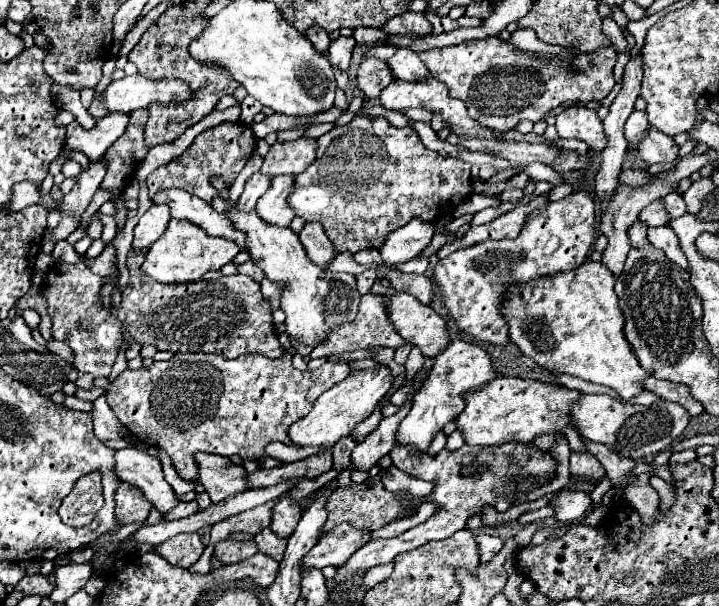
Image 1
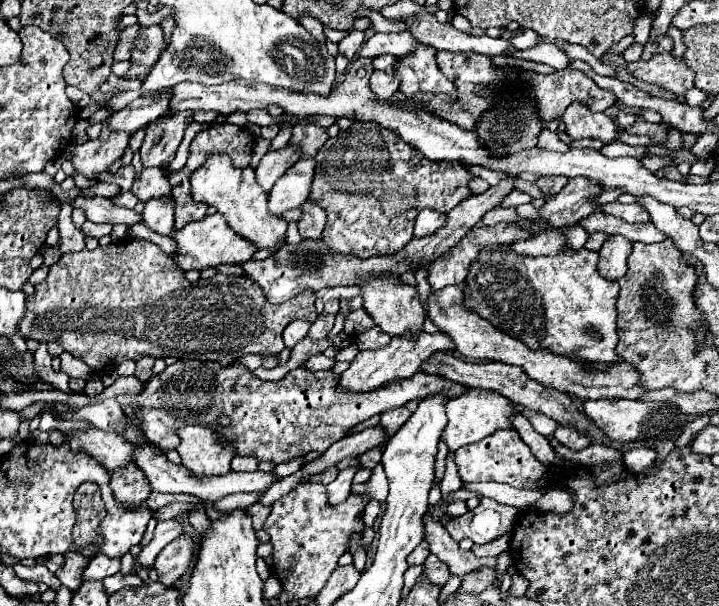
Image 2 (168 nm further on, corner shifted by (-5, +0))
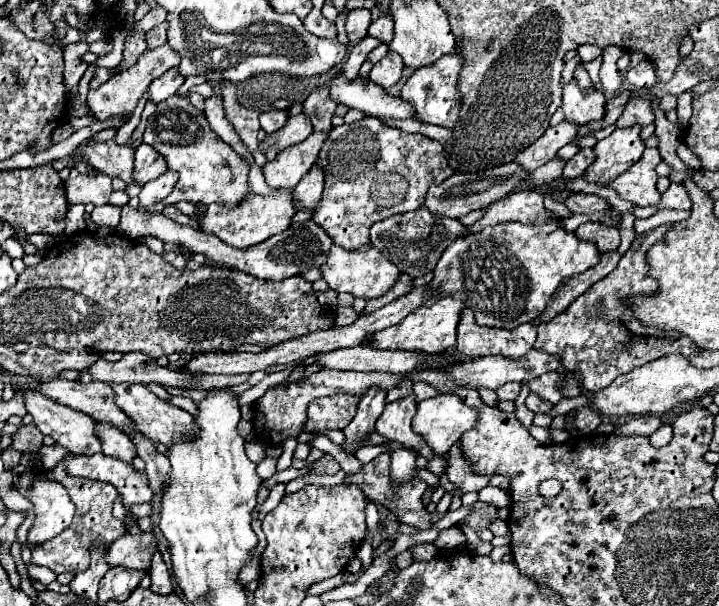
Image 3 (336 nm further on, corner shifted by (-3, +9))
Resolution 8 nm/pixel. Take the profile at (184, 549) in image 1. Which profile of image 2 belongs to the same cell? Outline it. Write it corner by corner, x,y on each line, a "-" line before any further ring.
180,535
178,539
174,539
166,549
162,549
162,553
158,555
158,563
154,563
158,581
166,589
172,589
176,579
188,571
188,563
192,569
194,555
196,555
196,543
188,535

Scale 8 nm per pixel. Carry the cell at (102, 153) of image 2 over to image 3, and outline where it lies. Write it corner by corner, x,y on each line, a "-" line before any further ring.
160,46
160,48
154,48
154,50
146,50
138,62
128,68
128,70
122,70
120,74
114,74
108,82
104,82
102,86
98,86
96,90
90,90
88,92
88,106
90,106
90,112
96,116
98,122
106,122
110,118
122,118
122,120
128,120
130,114
134,112
136,104
140,102
140,98
144,96
144,90
148,88
148,84
162,76
166,70
170,70
172,66
178,66
180,64
180,56
168,46

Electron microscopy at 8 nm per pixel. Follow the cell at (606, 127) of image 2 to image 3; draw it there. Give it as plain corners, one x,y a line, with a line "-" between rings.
572,80
570,84
564,86
562,110
564,110
564,120
576,126
602,122
606,116
606,96
600,90
582,92
578,84

